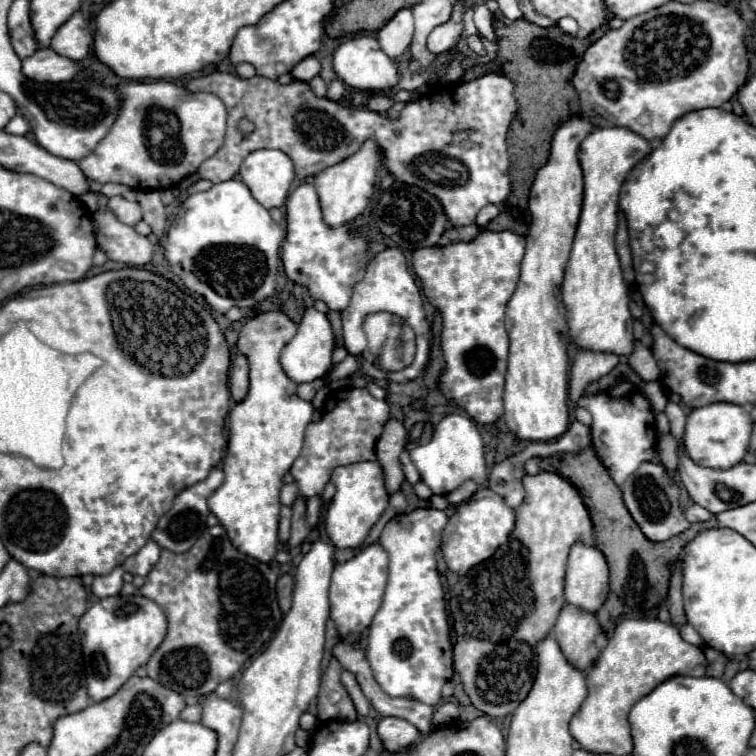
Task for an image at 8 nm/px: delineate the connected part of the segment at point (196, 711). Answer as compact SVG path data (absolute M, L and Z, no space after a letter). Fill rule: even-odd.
M203 701L195 703L195 705L187 705L183 711L181 711L181 719L185 721L201 721L201 713L203 713Z

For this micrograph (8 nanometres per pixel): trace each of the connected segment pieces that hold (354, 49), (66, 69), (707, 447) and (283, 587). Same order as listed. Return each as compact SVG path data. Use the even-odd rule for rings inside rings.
M356 35L341 42L335 51L333 69L339 75L339 79L345 81L349 87L359 91L371 91L371 93L387 93L401 79L397 63L381 51L377 39L366 35Z
M39 49L35 55L23 59L23 75L39 83L71 81L79 73L79 65L71 59L55 55L51 49Z
M711 403L707 407L699 407L691 411L691 415L687 417L683 443L695 463L703 467L729 469L743 461L743 455L747 453L751 429L753 429L753 421L745 407L739 407L735 403Z
M283 573L277 581L277 601L283 613L291 607L291 595L293 595L293 577L289 573Z

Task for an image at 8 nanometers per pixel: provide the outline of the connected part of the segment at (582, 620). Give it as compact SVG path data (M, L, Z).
M565 605L553 627L553 637L567 661L575 669L587 671L599 657L599 649L595 645L597 631L599 623L593 613L583 613L571 605Z

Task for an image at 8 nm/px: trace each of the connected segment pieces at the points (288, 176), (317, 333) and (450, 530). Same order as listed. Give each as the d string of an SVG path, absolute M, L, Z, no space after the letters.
M259 149L245 157L239 169L241 181L265 207L281 207L295 179L291 159L277 149Z
M309 307L299 323L299 331L297 335L291 339L291 343L287 343L287 347L283 349L281 355L281 365L287 373L287 377L295 383L307 383L307 381L315 381L319 377L323 377L329 367L331 367L331 355L335 349L335 335L331 329L331 323L327 319L325 313Z
M479 489L471 499L463 501L457 507L457 511L451 515L449 523L443 529L441 553L449 571L457 573L459 577L467 575L471 567L489 559L497 551L497 547L503 541L507 541L507 535L513 531L513 527L515 527L513 509L507 507L505 501L491 489Z

